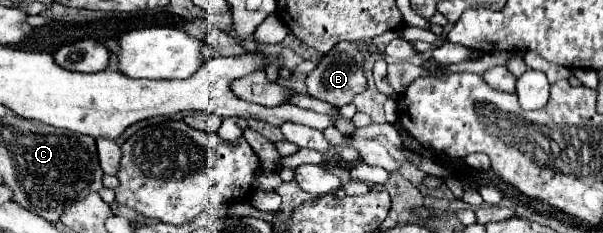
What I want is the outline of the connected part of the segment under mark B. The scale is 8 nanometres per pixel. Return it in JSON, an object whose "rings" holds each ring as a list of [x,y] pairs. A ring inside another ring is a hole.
{"rings":[[[387,31],[385,35],[375,37],[371,41],[355,41],[355,43],[343,41],[339,45],[335,45],[329,53],[321,55],[315,71],[309,73],[309,77],[305,81],[309,95],[315,97],[315,99],[321,99],[321,101],[327,101],[335,107],[343,107],[343,105],[351,103],[357,93],[363,93],[367,89],[367,77],[365,77],[365,71],[363,71],[365,55],[381,53],[391,43],[391,39],[395,39],[395,37],[399,37],[397,31]]]}

